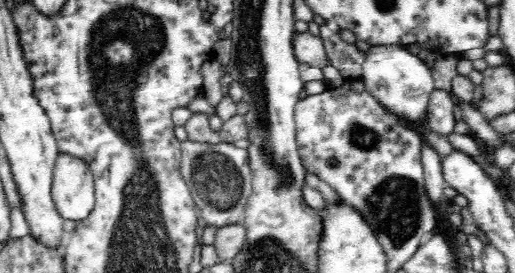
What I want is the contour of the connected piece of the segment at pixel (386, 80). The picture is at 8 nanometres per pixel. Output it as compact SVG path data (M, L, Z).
M371 46L365 55L361 81L364 88L390 115L403 120L406 125L424 125L427 118L431 92L435 88L432 70L424 62L412 55L404 46Z

